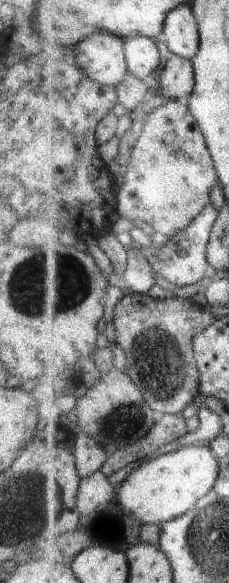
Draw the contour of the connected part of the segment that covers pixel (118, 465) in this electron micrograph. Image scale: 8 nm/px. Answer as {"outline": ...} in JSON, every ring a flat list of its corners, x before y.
{"outline":[[183,414,161,415,152,431,138,443,120,449,118,453,110,455,106,465,100,471,107,476,122,469,127,464,141,460,146,461,160,452,165,452,174,441,186,437,188,421]]}

